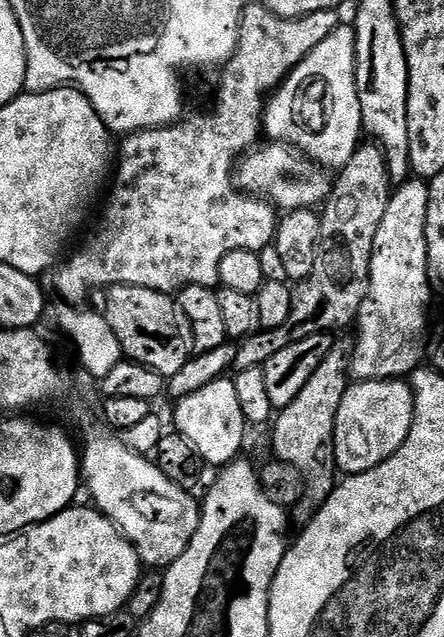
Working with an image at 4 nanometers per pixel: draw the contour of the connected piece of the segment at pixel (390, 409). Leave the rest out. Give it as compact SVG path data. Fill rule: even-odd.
M407 379L362 380L349 383L346 394L342 398L342 406L338 406L338 422L334 430L337 469L344 474L355 474L376 468L382 462L386 462L386 458L390 458L400 449L402 442L406 442L413 418L414 394L411 383Z

